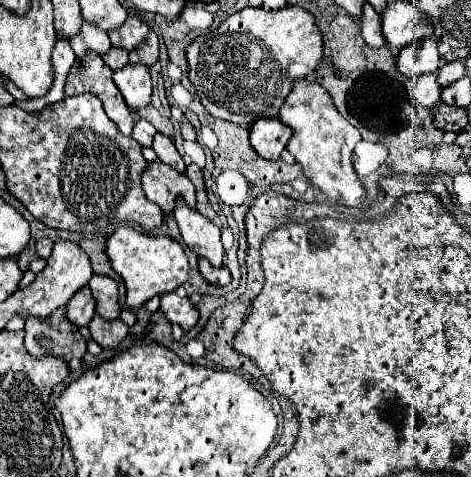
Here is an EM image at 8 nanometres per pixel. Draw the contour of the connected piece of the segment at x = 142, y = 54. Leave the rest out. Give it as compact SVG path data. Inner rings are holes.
M150 30L148 40L144 40L144 44L136 48L136 52L130 52L130 62L144 66L152 66L154 62L158 62L158 36L154 30Z

